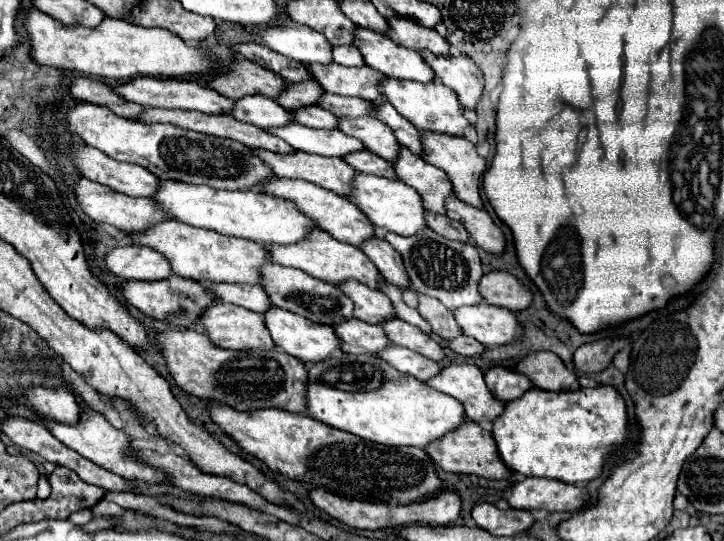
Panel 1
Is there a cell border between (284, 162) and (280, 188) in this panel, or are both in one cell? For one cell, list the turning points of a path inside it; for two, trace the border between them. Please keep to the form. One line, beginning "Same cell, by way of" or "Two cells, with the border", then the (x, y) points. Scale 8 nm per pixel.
Two cells, with the border (275, 176), (309, 181), (322, 189), (333, 191), (336, 195), (345, 196)

